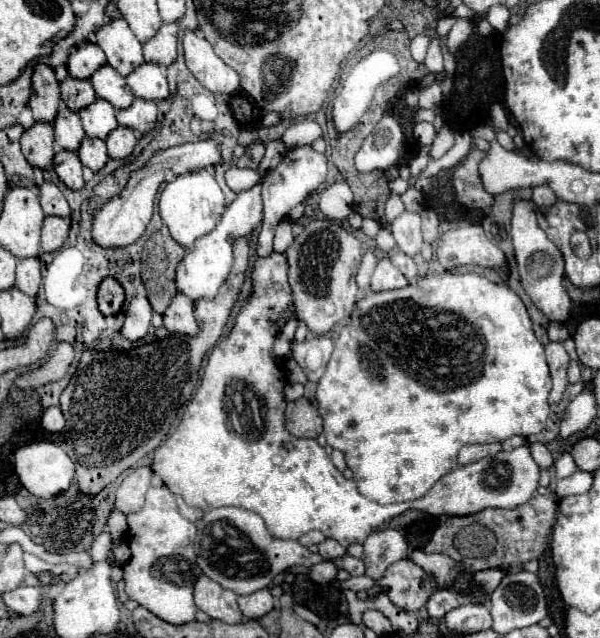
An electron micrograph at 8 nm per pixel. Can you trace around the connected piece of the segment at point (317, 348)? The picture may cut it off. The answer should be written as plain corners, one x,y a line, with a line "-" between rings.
313,337
303,343
291,343
291,357
299,363
309,381
317,383
325,373
329,357
333,353
333,341
329,337

